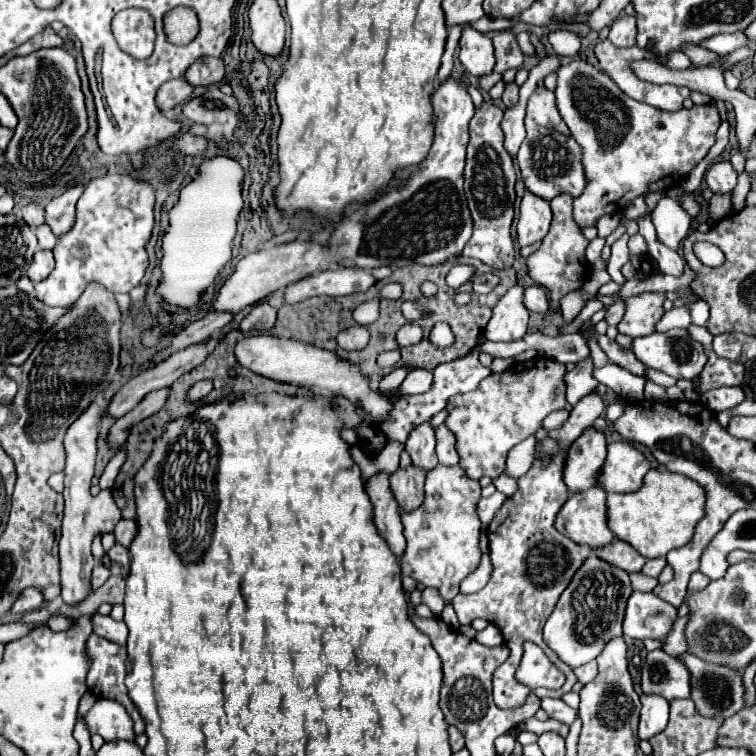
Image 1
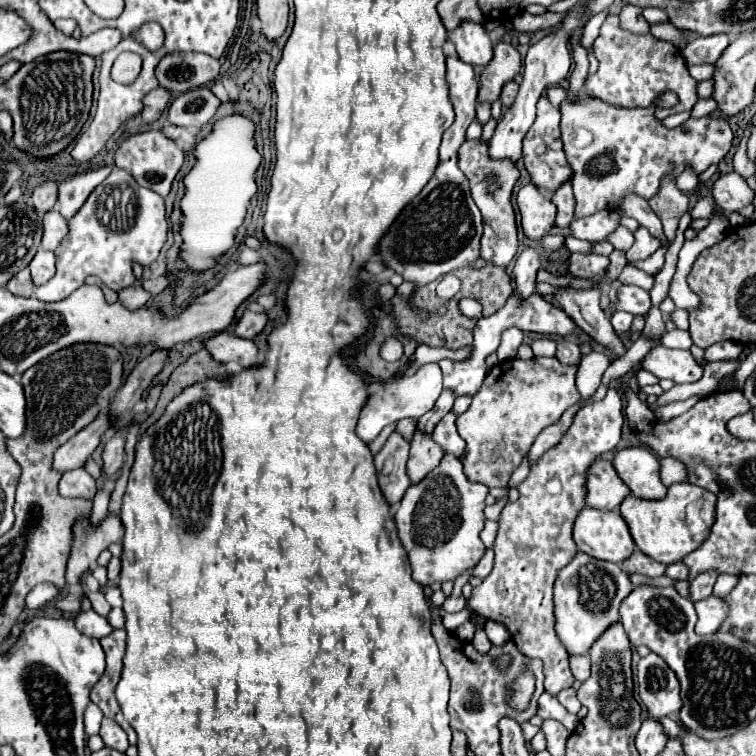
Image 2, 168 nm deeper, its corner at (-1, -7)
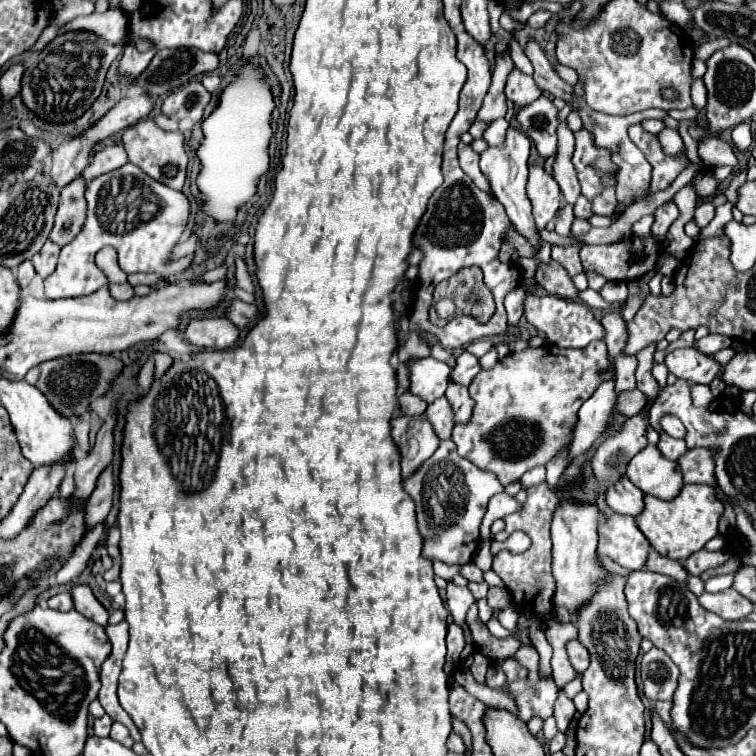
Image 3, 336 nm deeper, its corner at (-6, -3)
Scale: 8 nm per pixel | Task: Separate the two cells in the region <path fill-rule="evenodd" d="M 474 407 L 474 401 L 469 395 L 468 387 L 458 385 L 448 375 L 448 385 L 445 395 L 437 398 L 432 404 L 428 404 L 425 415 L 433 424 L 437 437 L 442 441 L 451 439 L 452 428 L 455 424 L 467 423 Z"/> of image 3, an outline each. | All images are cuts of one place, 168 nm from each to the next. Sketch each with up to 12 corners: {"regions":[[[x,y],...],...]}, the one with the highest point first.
{"regions":[[[448,375],[445,397],[455,423],[467,423],[474,407],[468,387]],[[448,397],[428,404],[424,413],[437,437],[451,439],[454,412]]]}

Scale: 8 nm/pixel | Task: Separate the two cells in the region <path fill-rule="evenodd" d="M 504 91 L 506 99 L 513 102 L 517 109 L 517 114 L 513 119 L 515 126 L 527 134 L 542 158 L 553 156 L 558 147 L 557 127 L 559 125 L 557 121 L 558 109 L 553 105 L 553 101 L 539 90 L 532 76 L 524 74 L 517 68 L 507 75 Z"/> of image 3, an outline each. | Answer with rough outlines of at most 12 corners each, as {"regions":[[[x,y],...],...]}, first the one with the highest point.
{"regions":[[[514,68],[507,75],[506,99],[516,109],[543,95],[535,79]],[[547,95],[513,119],[546,159],[558,147],[558,109]]]}

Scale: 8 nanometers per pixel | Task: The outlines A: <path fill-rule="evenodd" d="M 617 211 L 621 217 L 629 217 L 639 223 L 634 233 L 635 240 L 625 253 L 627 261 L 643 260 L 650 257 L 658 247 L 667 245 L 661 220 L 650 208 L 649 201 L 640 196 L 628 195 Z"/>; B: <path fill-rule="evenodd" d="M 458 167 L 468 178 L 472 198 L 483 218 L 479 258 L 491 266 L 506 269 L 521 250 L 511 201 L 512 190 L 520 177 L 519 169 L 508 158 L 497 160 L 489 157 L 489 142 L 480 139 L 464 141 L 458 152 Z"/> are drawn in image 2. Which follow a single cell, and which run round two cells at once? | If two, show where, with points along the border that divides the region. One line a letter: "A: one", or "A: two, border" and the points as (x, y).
A: two, border (639, 225), (641, 224), (658, 241), (659, 246)
B: one

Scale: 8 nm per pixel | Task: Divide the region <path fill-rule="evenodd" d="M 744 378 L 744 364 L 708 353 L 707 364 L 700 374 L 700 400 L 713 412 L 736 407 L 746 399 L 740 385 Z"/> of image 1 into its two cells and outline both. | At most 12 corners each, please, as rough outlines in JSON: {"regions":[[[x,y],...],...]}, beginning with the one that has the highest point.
{"regions":[[[708,353],[700,393],[740,386],[744,364]],[[740,386],[700,393],[713,412],[736,407],[746,399]]]}

